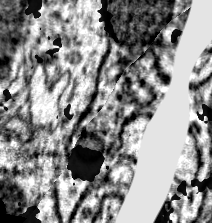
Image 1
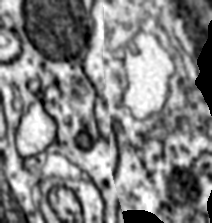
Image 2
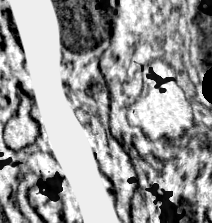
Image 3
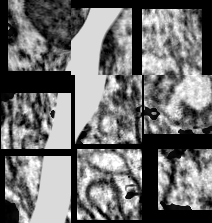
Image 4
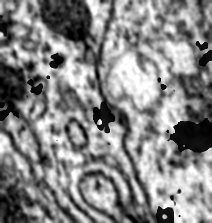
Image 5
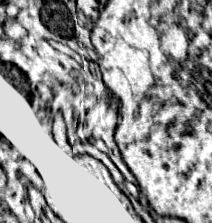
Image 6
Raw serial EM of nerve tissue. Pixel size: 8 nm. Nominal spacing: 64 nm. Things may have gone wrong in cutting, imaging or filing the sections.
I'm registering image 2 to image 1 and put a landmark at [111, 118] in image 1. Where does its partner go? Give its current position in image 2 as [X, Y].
[62, 110]

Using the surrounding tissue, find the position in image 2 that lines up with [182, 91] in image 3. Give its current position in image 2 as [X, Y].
[171, 63]

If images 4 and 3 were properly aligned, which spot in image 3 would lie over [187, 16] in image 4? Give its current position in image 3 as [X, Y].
[188, 10]

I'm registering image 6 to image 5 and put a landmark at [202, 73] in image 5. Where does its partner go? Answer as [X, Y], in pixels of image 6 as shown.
[190, 61]

